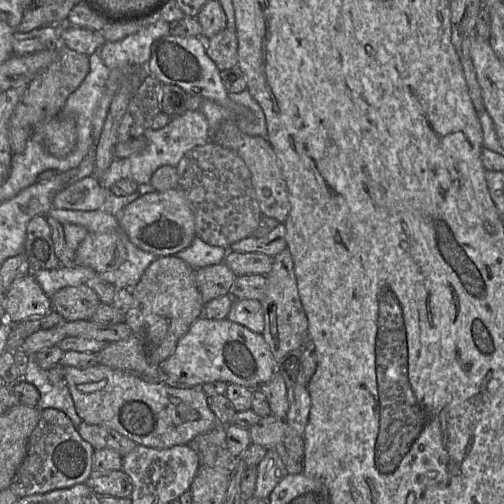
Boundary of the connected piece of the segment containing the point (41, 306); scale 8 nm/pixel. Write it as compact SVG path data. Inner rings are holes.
M31 273L17 277L5 293L5 317L15 323L33 315L48 315L52 308L50 297L42 290Z

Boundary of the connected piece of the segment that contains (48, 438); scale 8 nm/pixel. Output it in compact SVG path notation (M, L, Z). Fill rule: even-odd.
M55 408L41 410L37 426L28 440L25 459L17 469L9 488L22 498L85 483L93 472L94 450L64 412Z

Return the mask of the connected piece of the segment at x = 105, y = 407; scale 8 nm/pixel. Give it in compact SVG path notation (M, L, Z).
M102 364L89 368L65 366L65 377L76 412L84 422L111 428L133 440L137 445L152 448L187 445L194 437L211 431L220 423L210 409L207 396L201 387L179 388L165 383L151 383Z

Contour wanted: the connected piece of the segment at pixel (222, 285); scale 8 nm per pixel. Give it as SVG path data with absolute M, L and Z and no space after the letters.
M224 263L196 270L196 281L202 300L207 302L227 295L236 280L235 273Z

